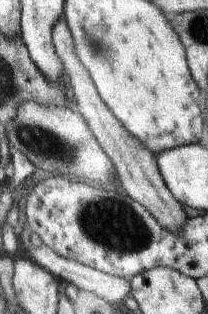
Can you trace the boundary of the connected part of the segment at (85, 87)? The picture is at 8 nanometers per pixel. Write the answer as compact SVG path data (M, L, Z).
M62 18L56 21L52 27L52 42L64 70L70 77L70 84L74 91L74 98L76 99L76 104L78 104L79 113L86 120L98 144L100 144L104 152L108 155L108 158L112 161L112 164L114 164L117 172L117 181L123 187L122 190L130 198L133 198L138 204L146 208L158 221L160 226L178 234L180 228L182 228L182 224L188 220L182 204L176 200L176 197L168 190L166 184L164 184L154 154L148 148L144 148L144 144L140 144L140 140L134 138L120 124L120 121L112 114L112 111L100 98L92 82L92 78L88 74L88 70L84 68L84 64L78 60L78 56L74 52L74 40L70 28L68 28L68 25Z

